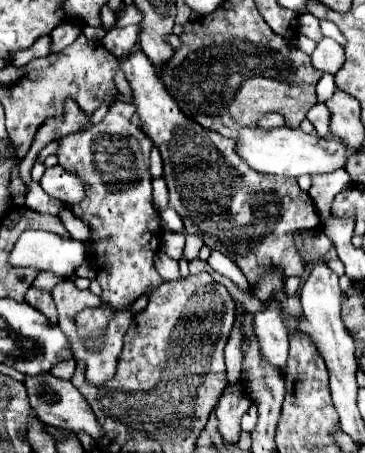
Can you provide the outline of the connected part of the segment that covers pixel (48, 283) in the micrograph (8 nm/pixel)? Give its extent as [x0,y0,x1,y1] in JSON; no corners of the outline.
[32,272,62,290]

